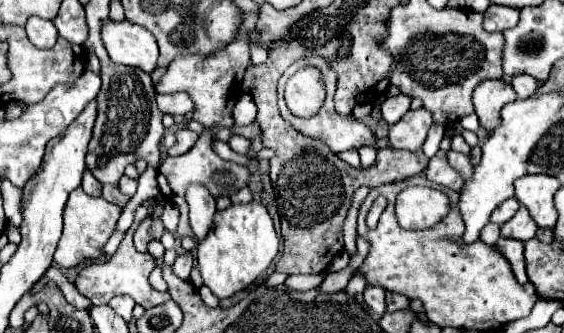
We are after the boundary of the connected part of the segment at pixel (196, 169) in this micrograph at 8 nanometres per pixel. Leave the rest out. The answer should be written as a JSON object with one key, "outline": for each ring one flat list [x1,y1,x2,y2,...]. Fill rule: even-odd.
{"outline":[[200,138,196,142,196,146,192,148,192,152,186,152,182,156,176,156,176,158,166,158,160,168,158,168,158,180,162,184,162,194,166,196,168,202,172,202,178,210,180,210,180,224,178,224,178,236,184,238,184,236,190,236,190,222,188,222,188,206,186,206,186,200,184,200,184,190,188,184,192,182,198,182,198,184,204,184,208,186,208,190,212,192,214,198,222,196,222,194,234,194,240,186,246,186,248,184,248,168,240,168,238,164,234,162,226,162,222,160,216,152,212,152,212,138],[218,172,228,172,234,176,234,184,232,186,222,186,220,182,214,182,214,174]]}

